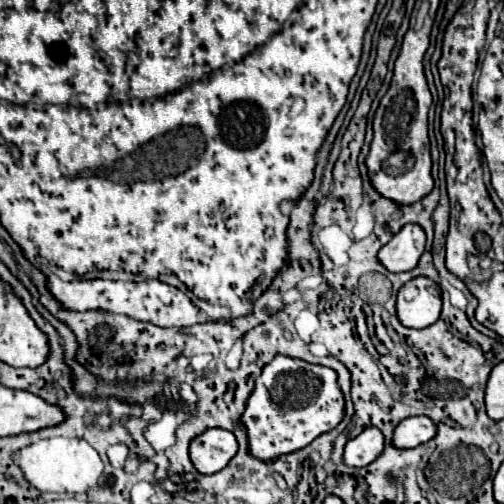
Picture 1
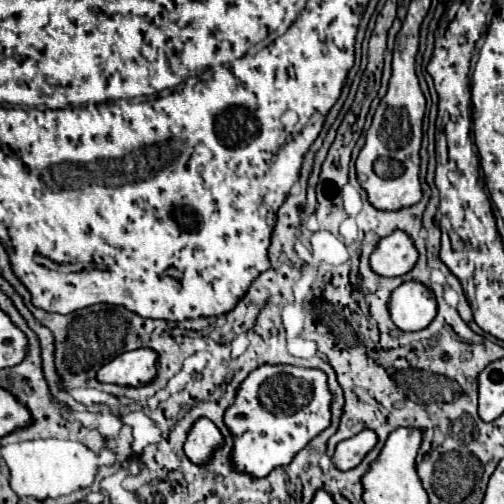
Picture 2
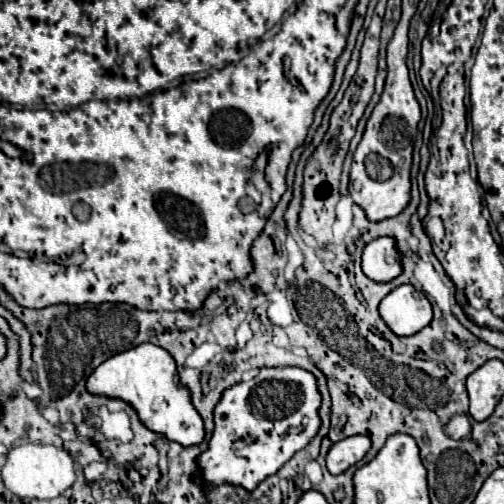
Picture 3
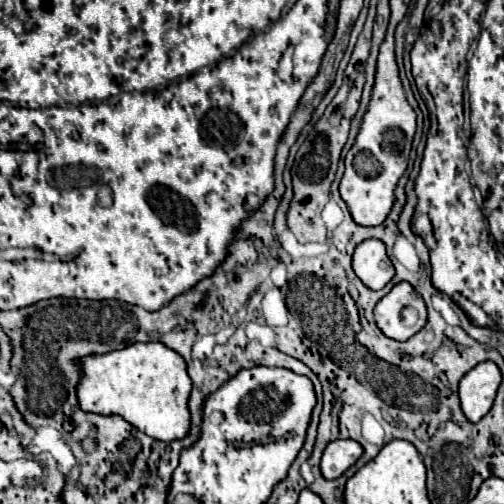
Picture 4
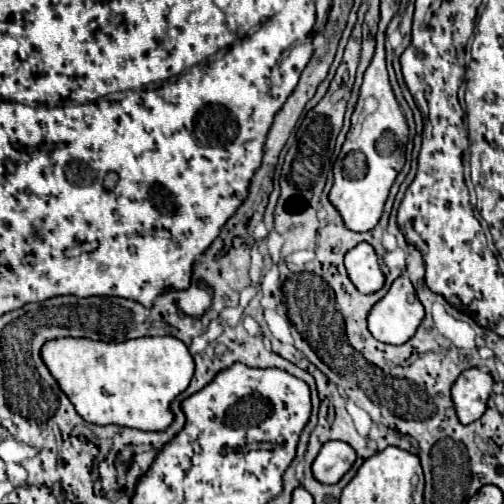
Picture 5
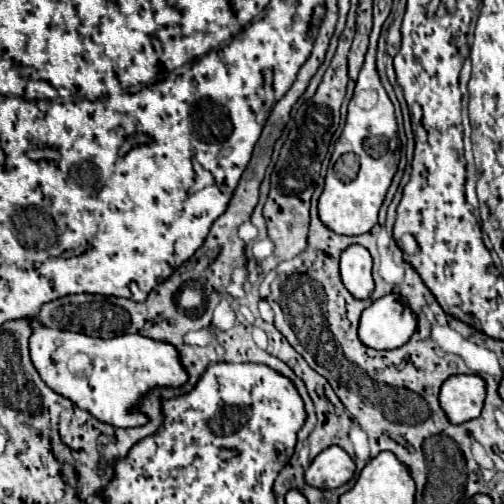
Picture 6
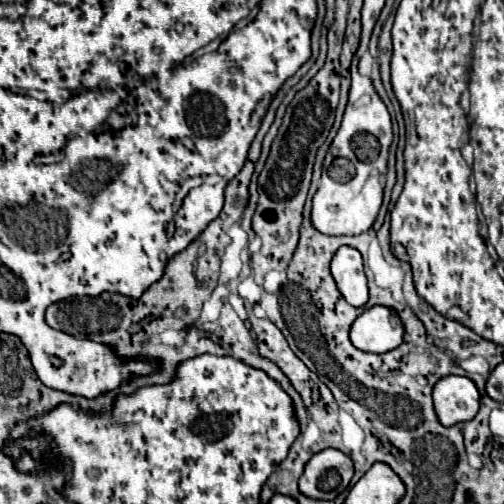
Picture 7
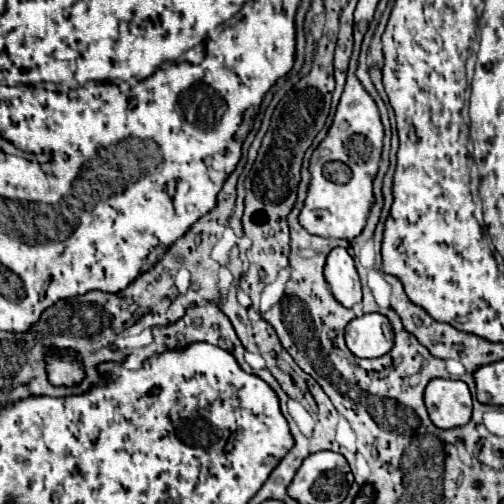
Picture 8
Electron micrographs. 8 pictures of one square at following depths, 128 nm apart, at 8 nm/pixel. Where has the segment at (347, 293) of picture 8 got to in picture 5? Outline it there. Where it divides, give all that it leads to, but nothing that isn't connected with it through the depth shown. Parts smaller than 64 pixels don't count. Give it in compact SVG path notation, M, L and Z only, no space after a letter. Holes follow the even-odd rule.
M360 242L344 256L344 266L350 282L362 294L378 292L384 286L384 274L378 264L378 256L368 242Z

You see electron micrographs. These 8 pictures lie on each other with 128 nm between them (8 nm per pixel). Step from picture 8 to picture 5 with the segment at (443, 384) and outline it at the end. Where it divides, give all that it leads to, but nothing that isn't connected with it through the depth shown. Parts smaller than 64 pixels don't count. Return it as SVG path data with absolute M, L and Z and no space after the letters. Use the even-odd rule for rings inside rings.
M480 368L464 370L458 376L452 386L452 402L456 408L456 416L462 424L470 424L484 414L492 386L492 376Z

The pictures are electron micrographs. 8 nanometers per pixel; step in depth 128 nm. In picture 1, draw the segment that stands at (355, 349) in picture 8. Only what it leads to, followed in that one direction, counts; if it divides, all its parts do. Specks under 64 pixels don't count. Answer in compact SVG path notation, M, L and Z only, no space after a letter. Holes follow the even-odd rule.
M412 278L398 292L398 320L406 328L426 328L440 318L440 288L430 278Z

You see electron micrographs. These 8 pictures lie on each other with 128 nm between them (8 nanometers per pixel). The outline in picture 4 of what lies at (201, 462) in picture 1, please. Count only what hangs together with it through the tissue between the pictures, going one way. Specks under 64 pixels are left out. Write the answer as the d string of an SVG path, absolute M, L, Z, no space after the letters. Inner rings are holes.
M136 342L106 354L90 354L78 360L82 378L76 386L76 398L84 412L118 414L136 430L154 440L172 442L188 434L190 412L188 396L192 380L186 360L161 342Z

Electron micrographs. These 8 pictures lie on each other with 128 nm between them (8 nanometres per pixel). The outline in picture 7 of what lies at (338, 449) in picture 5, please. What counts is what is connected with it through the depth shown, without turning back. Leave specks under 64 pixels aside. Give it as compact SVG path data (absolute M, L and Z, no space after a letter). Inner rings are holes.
M326 448L306 462L298 490L314 500L336 500L348 488L352 474L352 460L336 448Z

